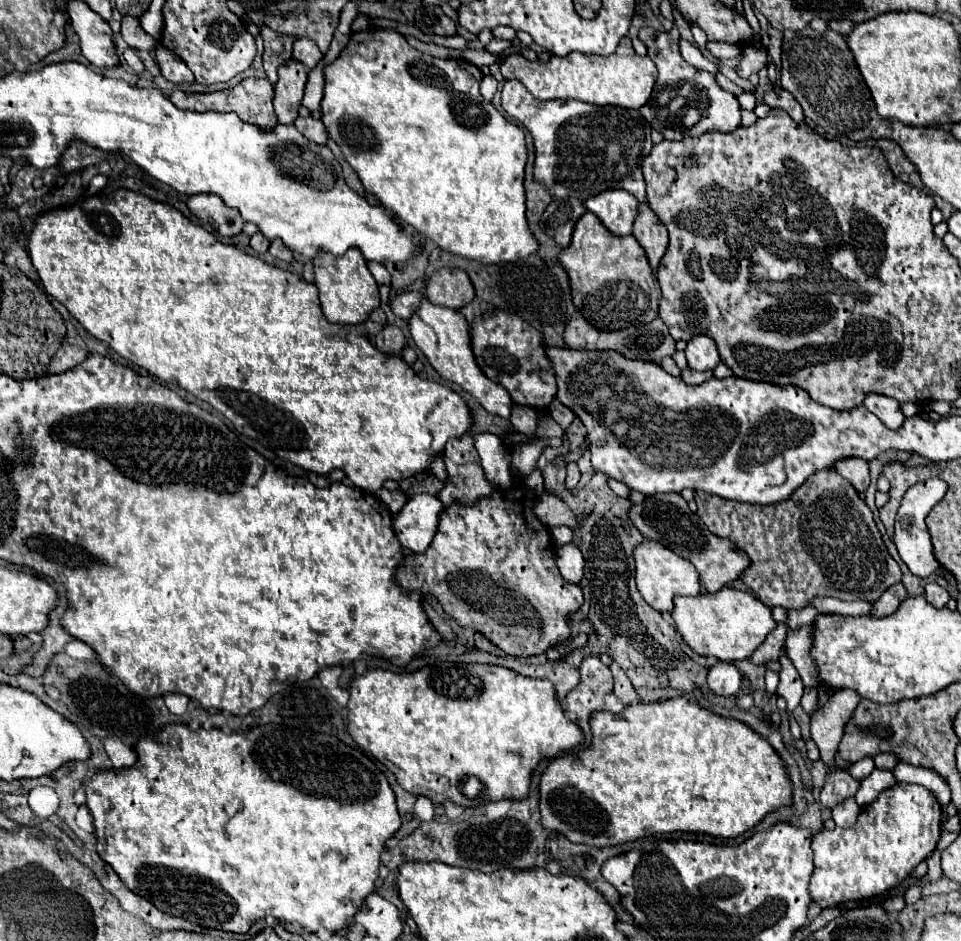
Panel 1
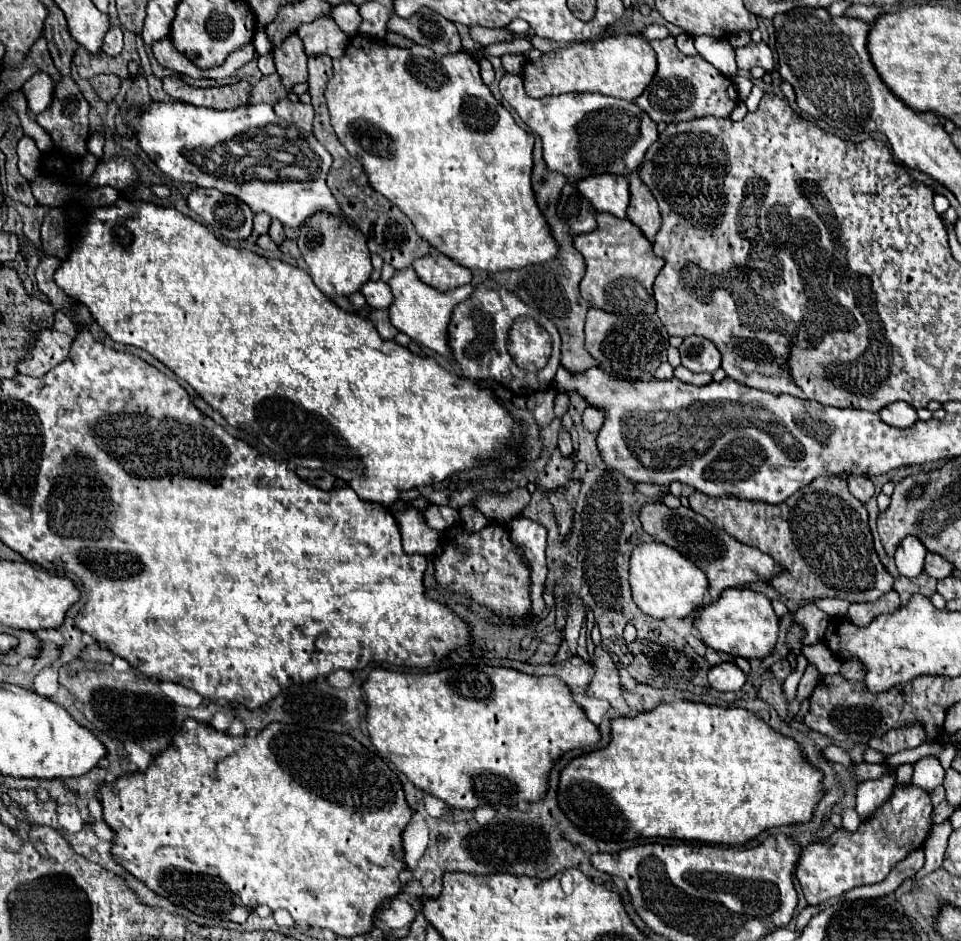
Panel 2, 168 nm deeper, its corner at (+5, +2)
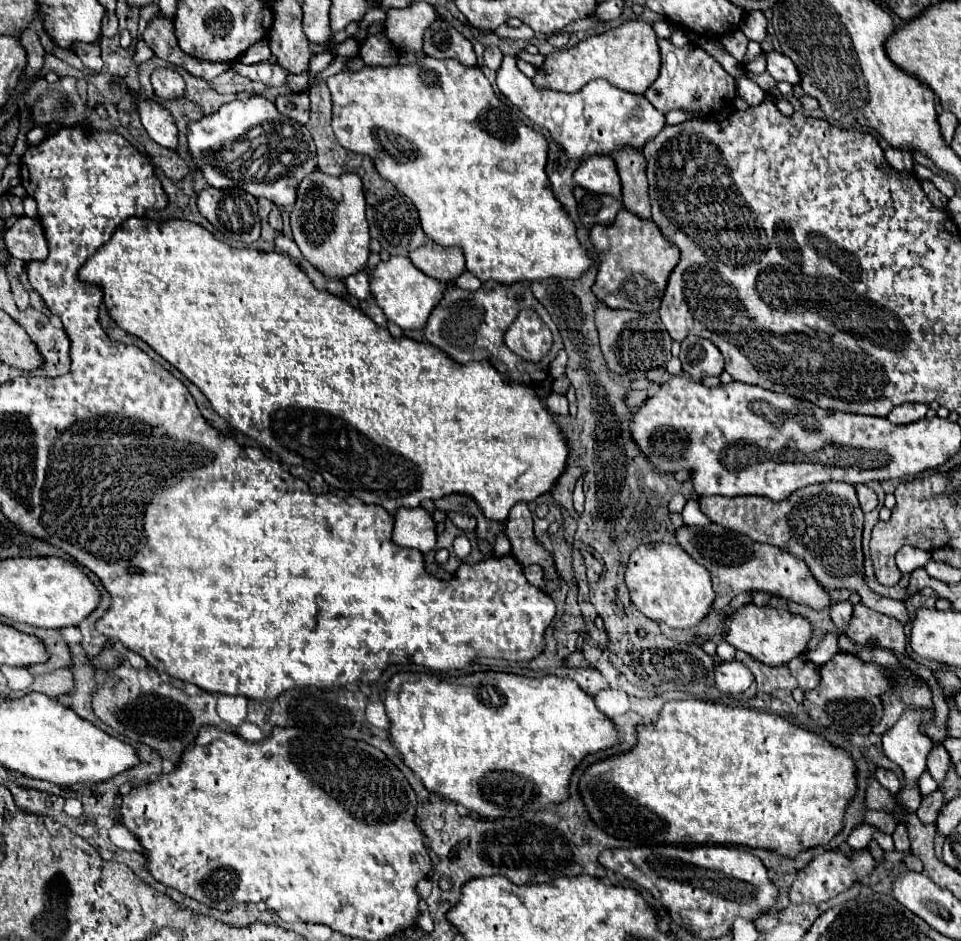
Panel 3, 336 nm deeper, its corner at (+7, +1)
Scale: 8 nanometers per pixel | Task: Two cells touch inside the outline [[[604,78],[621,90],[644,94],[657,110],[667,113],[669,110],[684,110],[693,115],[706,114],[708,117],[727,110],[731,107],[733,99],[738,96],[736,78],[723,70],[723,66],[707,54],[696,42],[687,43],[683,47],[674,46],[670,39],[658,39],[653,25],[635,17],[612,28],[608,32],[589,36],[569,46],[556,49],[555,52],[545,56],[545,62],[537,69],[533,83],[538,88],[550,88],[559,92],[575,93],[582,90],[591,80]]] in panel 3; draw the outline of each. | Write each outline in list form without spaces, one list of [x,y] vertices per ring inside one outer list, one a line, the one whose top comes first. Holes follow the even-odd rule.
[[[633,17],[608,32],[589,36],[547,54],[545,62],[537,69],[537,74],[532,79],[538,88],[575,93],[582,90],[591,80],[604,78],[614,86],[621,87],[621,90],[644,94],[659,77],[660,63],[658,38],[653,25]]]
[[[658,39],[658,46],[661,58],[659,77],[644,92],[644,96],[657,110],[663,113],[684,110],[693,115],[706,114],[712,117],[727,110],[725,106],[731,107],[733,99],[738,96],[736,78],[725,72],[713,56],[696,42],[678,47],[670,39]]]

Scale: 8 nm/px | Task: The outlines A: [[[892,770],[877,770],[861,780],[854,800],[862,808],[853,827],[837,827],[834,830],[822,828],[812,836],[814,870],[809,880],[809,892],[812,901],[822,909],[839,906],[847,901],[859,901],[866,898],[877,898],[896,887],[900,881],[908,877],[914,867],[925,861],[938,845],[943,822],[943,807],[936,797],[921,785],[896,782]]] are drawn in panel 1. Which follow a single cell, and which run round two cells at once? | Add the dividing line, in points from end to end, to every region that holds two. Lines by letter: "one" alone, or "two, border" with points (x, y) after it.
A: two, border (896, 782), (879, 795), (862, 808)

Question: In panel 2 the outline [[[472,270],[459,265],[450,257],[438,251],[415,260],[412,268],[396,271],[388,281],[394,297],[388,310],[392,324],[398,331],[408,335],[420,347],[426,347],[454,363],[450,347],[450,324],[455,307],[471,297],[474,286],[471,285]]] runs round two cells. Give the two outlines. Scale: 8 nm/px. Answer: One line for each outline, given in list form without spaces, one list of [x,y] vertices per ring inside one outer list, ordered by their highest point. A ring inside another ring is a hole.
[[[430,251],[429,255],[415,260],[412,269],[422,283],[440,293],[471,284],[472,281],[472,270],[438,251]]]
[[[407,268],[403,271],[396,271],[393,278],[388,281],[389,287],[394,297],[393,304],[388,310],[392,324],[398,331],[408,335],[410,339],[416,341],[420,347],[426,347],[454,363],[450,347],[450,324],[455,307],[471,297],[474,286],[471,284],[450,289],[449,292],[440,293],[435,289],[425,285],[416,276],[414,269]]]

